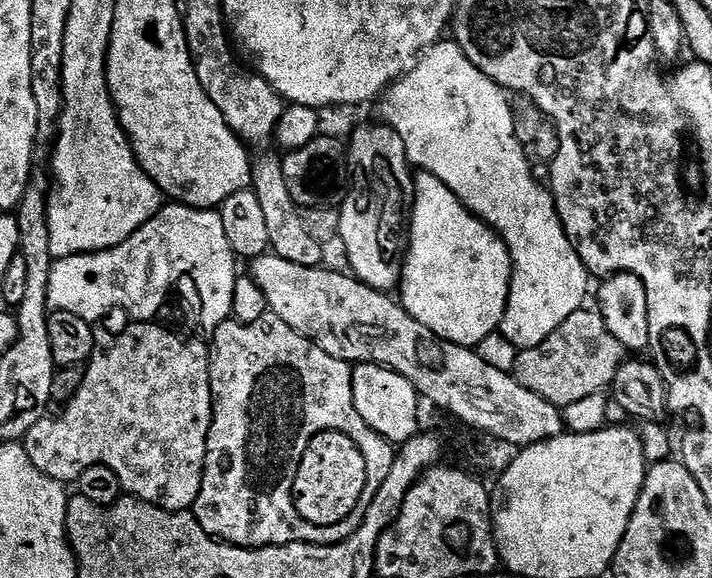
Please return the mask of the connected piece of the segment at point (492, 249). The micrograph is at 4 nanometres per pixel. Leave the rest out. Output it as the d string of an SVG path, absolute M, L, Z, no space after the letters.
M420 170L414 179L416 201L404 275L398 285L399 303L438 338L475 349L502 322L510 294L512 259L503 238L482 223L442 178Z

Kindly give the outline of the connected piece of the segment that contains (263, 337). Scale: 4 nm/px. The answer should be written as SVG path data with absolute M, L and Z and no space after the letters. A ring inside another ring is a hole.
M269 314L258 318L258 322L250 322L249 324L243 324L241 320L235 318L223 320L216 327L216 331L210 340L208 369L210 370L210 386L212 387L212 399L214 401L212 405L212 425L208 431L208 453L204 459L202 486L194 505L194 515L196 521L202 526L202 530L206 530L206 534L219 538L225 544L236 544L240 548L265 548L266 546L282 546L283 544L336 544L339 540L344 540L350 534L357 532L365 520L366 512L368 512L371 503L374 502L374 498L378 494L379 487L386 482L386 477L390 474L390 469L396 457L396 450L393 445L389 444L383 436L377 434L364 421L362 414L358 414L352 393L353 365L347 360L334 358L334 354L326 354L326 350L318 347L313 340L303 336L298 330L286 326L286 322L282 322L282 318ZM324 431L338 431L348 435L359 446L359 450L364 456L367 474L366 486L356 508L350 511L344 521L331 523L330 526L321 526L319 523L308 522L306 518L302 518L302 515L298 512L298 507L295 506L294 492L299 466L302 464L303 455L306 454L306 448L315 435L322 434Z

